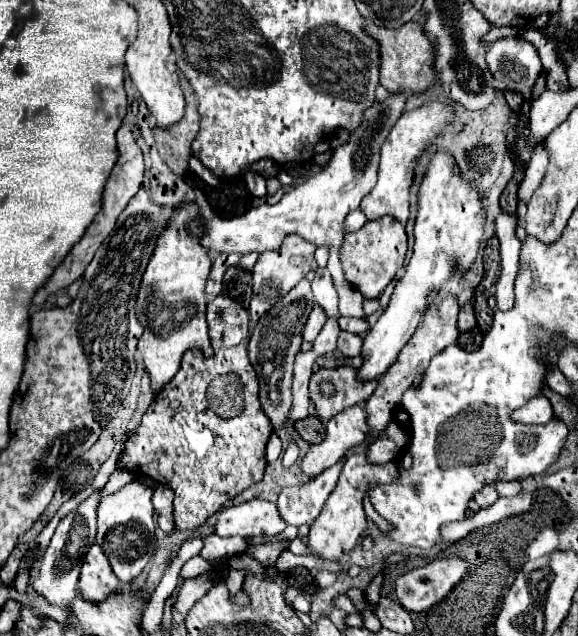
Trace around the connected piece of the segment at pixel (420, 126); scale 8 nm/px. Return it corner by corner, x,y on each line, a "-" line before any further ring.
430,101
422,105
420,109
404,113
396,125
390,129
384,145
380,147
380,165
378,165
378,181
376,187
362,199
360,209
362,213
374,221
384,215
390,215
398,219
400,223
408,221
408,205
410,205
410,183
414,177
414,163
416,157
422,153
422,149
432,141
432,137
452,119
452,103
440,103
440,101

